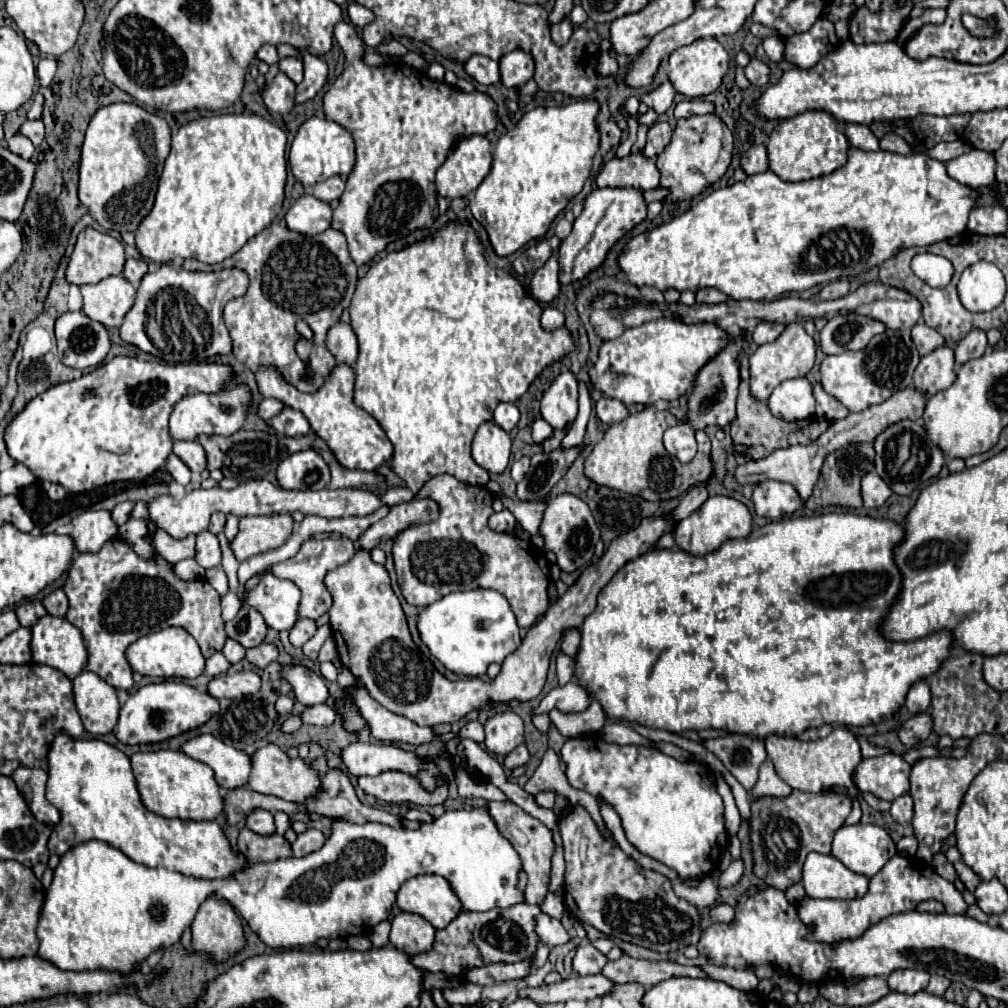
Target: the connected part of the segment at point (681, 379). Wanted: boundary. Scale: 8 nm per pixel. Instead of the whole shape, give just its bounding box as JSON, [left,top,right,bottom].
[589,317,727,405]

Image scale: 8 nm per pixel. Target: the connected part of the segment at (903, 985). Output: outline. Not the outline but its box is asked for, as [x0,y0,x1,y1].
[887,969,929,995]

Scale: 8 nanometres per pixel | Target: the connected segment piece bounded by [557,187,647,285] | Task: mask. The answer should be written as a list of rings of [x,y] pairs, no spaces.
[[[595,189],[587,201],[583,213],[575,219],[573,231],[559,245],[559,283],[569,285],[573,281],[581,281],[593,269],[597,269],[613,243],[617,243],[627,231],[639,225],[647,215],[647,205],[643,201],[641,191],[635,189]]]

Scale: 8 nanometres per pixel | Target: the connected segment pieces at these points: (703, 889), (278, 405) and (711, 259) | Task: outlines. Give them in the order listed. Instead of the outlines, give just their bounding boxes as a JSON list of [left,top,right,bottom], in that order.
[[673,877,717,909],[259,399,285,421],[619,147,977,301]]

